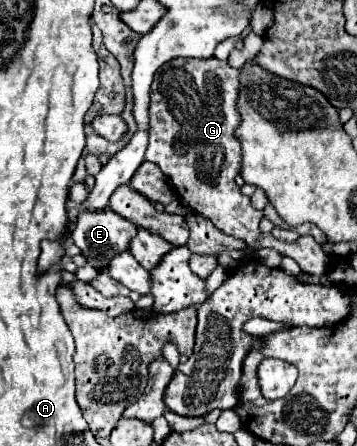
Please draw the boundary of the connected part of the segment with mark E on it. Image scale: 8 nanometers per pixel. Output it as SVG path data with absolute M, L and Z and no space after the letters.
M82 210L72 230L72 240L88 258L88 264L106 270L108 260L116 252L128 250L128 242L134 234L136 226L112 210Z

